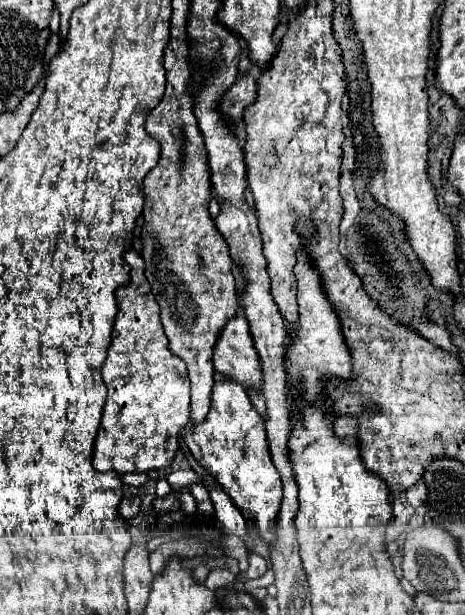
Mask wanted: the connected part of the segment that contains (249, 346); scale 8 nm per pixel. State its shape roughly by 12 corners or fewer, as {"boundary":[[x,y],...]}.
{"boundary":[[237,314],[213,354],[215,372],[263,388],[261,360]]}

